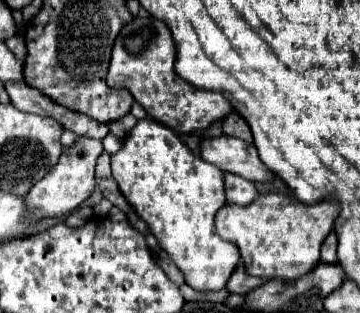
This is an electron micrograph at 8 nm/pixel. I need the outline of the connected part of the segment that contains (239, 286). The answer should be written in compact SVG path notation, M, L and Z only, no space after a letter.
M238 264L236 270L234 270L234 274L230 276L230 280L226 284L226 290L234 292L234 294L246 294L250 288L254 290L256 286L260 286L264 282L266 282L264 278L252 278L252 276L248 276L246 270L244 270L244 266Z

